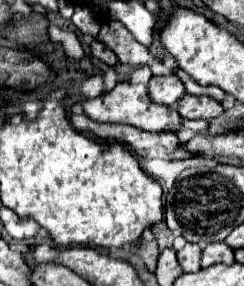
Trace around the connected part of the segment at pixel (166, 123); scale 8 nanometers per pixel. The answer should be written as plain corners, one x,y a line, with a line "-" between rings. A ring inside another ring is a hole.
119,82
111,92
105,92
97,98
83,100
83,110
91,120
97,122
113,122
113,124
129,124
137,126
147,132
161,132
161,130
171,130
177,132
181,130
187,122
183,116
179,116
177,110
169,110
167,106
155,104
147,96
147,88
143,84
129,84
129,82

